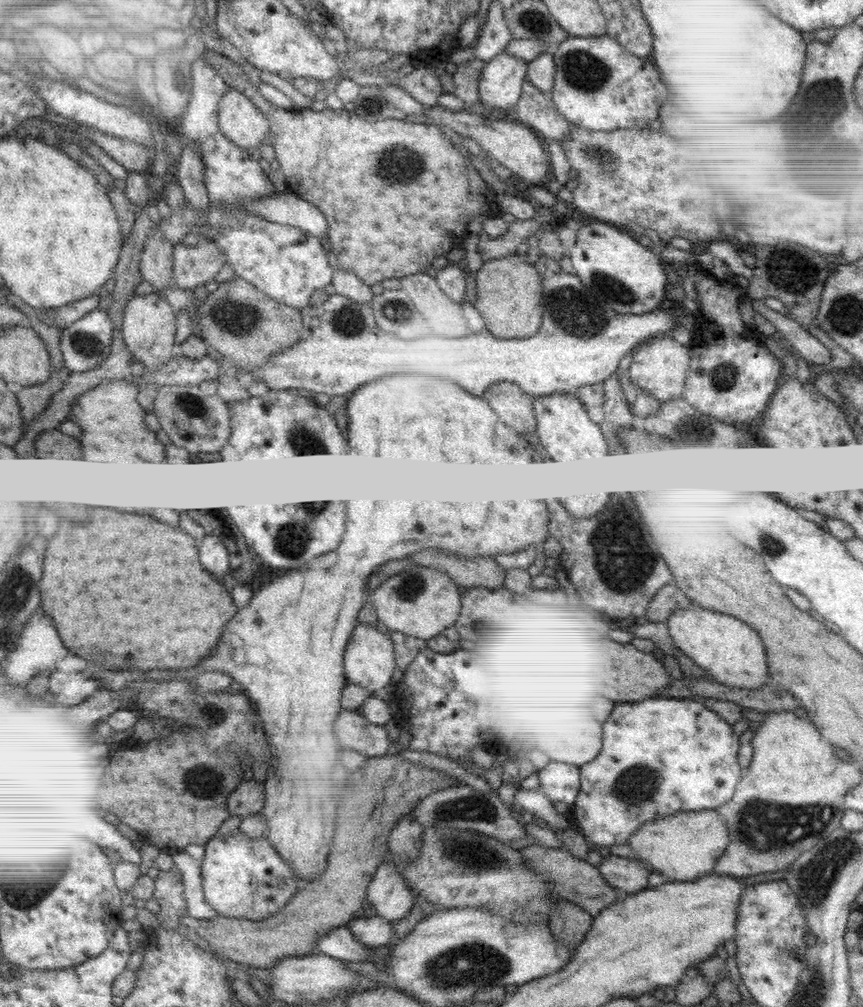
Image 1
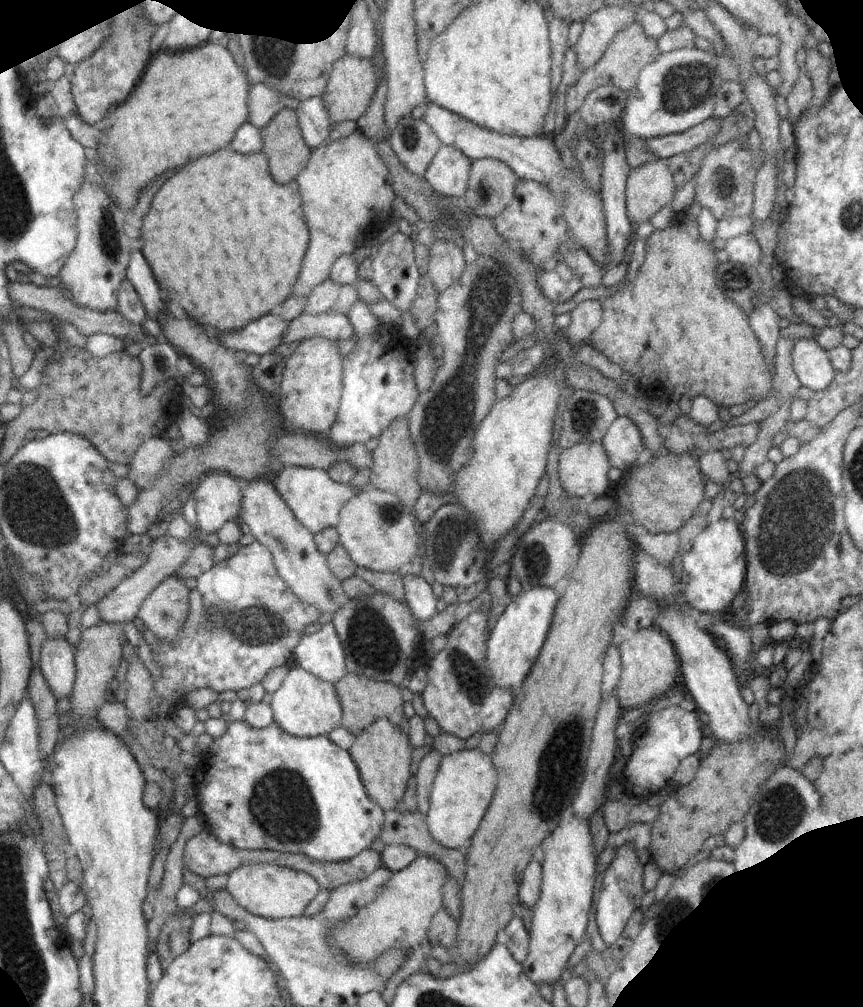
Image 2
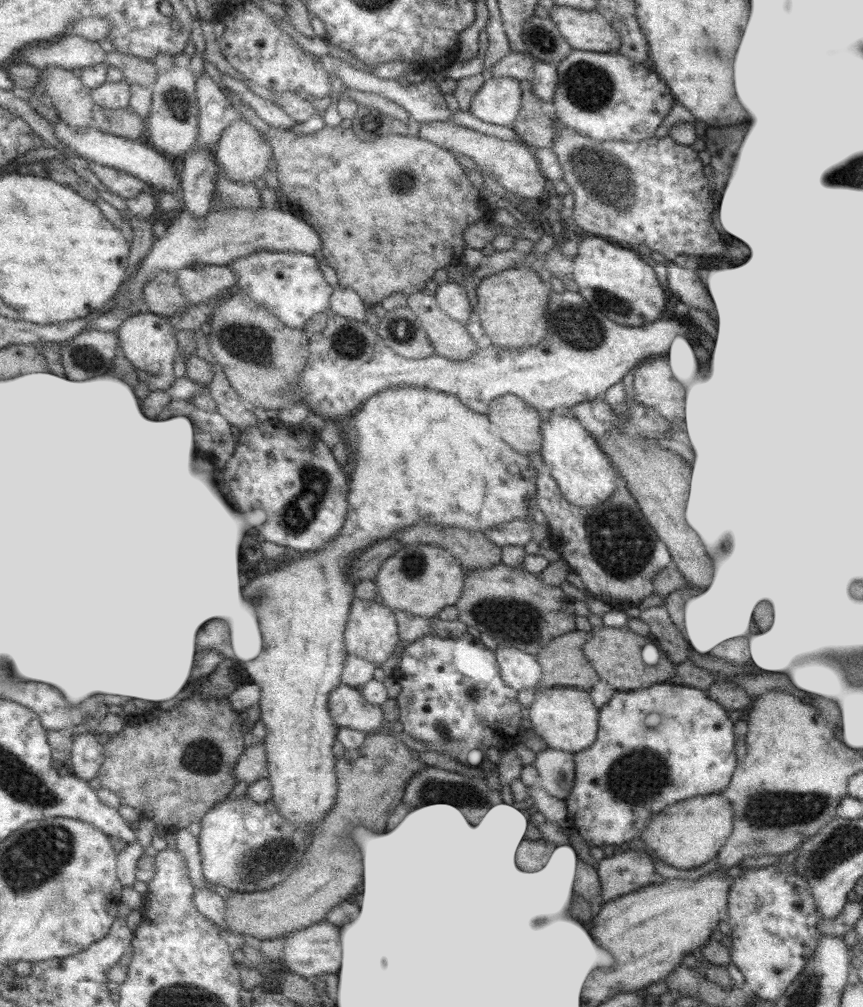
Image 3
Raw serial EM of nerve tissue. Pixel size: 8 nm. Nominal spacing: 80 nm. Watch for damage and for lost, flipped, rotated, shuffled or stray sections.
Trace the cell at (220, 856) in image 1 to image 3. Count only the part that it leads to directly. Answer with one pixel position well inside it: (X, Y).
(248, 846)

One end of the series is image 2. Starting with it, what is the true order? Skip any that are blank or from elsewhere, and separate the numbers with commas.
2, 3, 1

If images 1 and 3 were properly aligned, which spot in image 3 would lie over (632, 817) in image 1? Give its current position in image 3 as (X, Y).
(632, 810)

